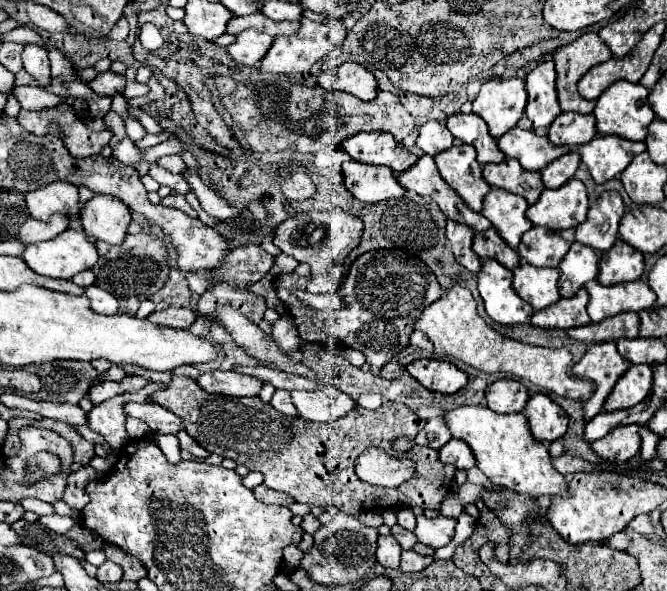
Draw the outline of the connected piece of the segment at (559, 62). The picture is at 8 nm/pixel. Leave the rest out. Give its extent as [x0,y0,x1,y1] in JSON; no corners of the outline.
[552,32,612,114]

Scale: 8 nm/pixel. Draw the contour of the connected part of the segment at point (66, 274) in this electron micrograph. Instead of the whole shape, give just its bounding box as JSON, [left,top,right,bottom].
[22,228,96,278]

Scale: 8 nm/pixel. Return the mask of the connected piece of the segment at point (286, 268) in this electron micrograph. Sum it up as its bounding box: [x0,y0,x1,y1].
[272,254,298,274]

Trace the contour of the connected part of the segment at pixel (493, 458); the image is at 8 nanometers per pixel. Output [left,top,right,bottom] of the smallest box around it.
[444,406,568,496]

